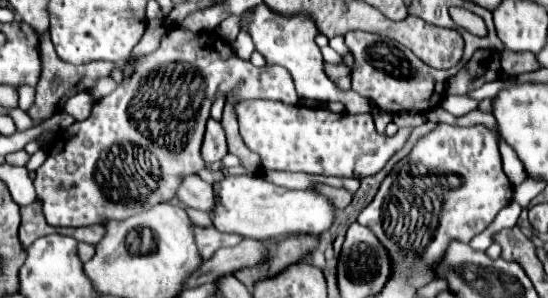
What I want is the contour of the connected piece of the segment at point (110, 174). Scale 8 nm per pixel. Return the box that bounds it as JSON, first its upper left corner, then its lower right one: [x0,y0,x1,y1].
[36,26,298,226]

